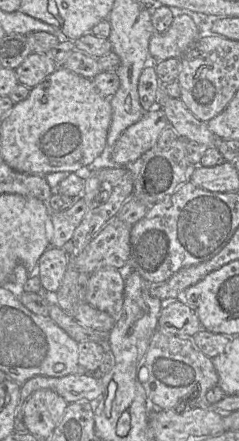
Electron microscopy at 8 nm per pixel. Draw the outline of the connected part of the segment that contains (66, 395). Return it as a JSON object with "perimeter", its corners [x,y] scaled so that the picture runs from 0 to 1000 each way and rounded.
{"perimeter":[[[377,848],[285,850],[255,857],[146,853],[84,873],[84,902],[67,925],[67,959],[96,959],[96,930],[126,896],[167,882],[209,882],[285,916],[397,909],[427,893],[418,859]]]}

